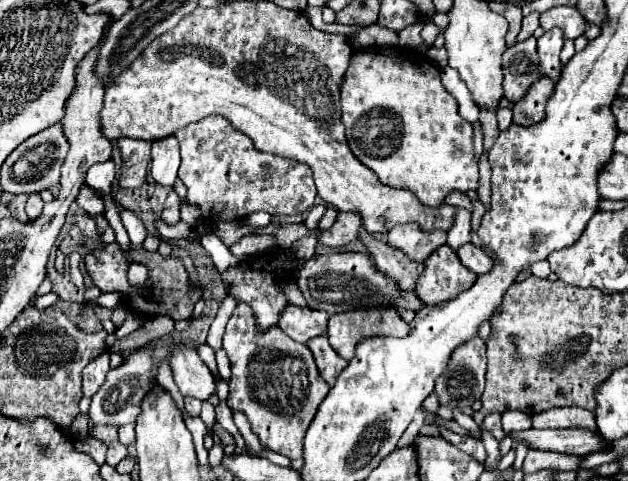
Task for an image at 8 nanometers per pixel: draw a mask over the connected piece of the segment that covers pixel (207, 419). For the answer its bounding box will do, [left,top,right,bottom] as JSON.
[200,401,216,428]

